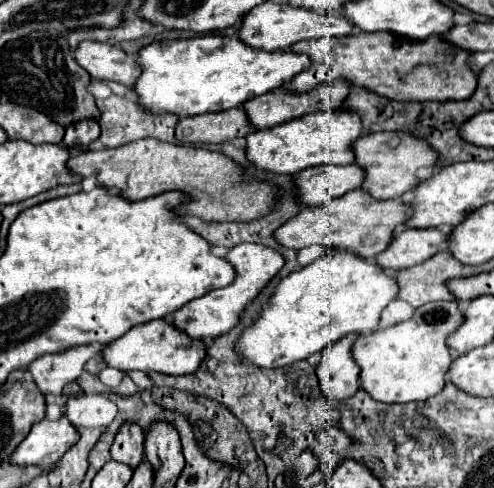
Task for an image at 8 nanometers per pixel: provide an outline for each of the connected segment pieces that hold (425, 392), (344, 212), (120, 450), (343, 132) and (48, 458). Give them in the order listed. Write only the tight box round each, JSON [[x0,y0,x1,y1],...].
[[352,302,462,404],[274,188,408,258],[110,426,144,468],[246,110,362,174],[8,416,80,470]]

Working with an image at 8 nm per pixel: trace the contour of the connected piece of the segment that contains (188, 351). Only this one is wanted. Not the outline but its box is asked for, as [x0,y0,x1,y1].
[102,320,204,374]

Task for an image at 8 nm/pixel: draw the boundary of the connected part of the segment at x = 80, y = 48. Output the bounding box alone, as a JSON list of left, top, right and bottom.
[74,40,138,86]

